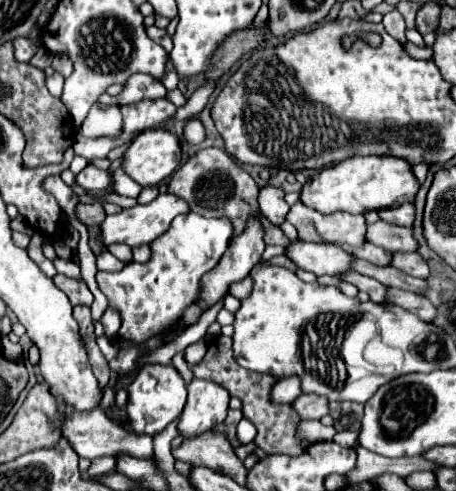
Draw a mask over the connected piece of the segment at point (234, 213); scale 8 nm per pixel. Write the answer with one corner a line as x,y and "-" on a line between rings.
205,148
197,152
171,176
171,182
169,182
169,194
183,198
189,210
193,210
195,214
201,214
205,218
227,218
233,224
231,238
243,234
243,230
247,228
247,220
255,216
261,228
265,230
265,236
263,236
265,244
287,246
289,244
287,236
261,214
257,206
257,190
259,186
255,184
255,180
235,162
233,156
229,156
225,150
219,150
219,148

